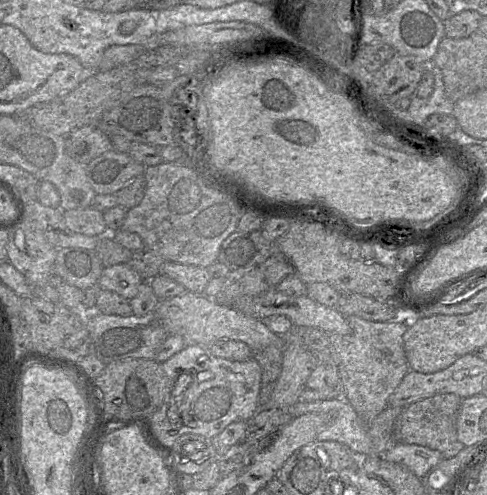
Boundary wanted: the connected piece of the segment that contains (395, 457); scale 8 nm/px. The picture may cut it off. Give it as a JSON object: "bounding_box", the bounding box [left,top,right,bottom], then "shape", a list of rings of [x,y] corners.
{"bounding_box":[383,443,444,479],"shape":[[[396,443],[383,457],[387,461],[406,467],[420,479],[444,459],[437,450],[406,443]]]}

